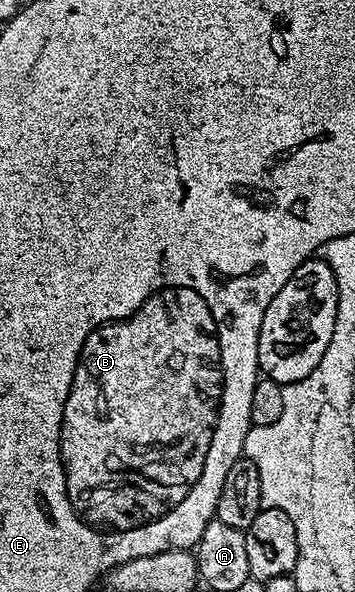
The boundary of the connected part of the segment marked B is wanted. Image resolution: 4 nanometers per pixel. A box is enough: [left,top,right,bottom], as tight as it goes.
[57,283,225,543]

